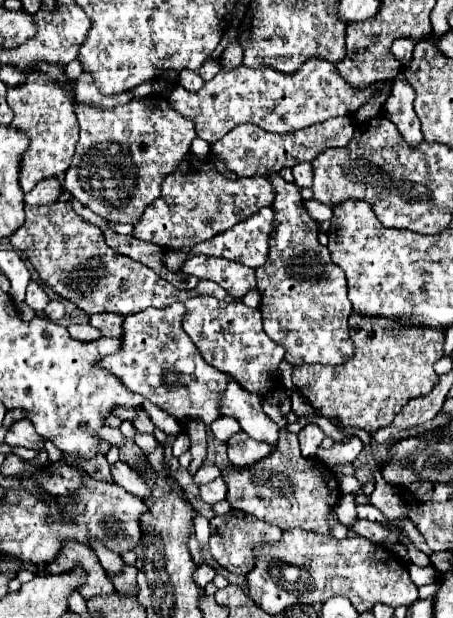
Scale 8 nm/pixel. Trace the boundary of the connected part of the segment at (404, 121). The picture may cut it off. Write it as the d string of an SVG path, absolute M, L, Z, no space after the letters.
M398 74L396 82L394 82L394 92L390 94L390 98L386 100L386 106L384 106L384 116L398 126L400 134L410 144L416 144L422 140L420 120L412 106L414 98L416 98L416 92L414 92L412 84L404 78L404 74Z

